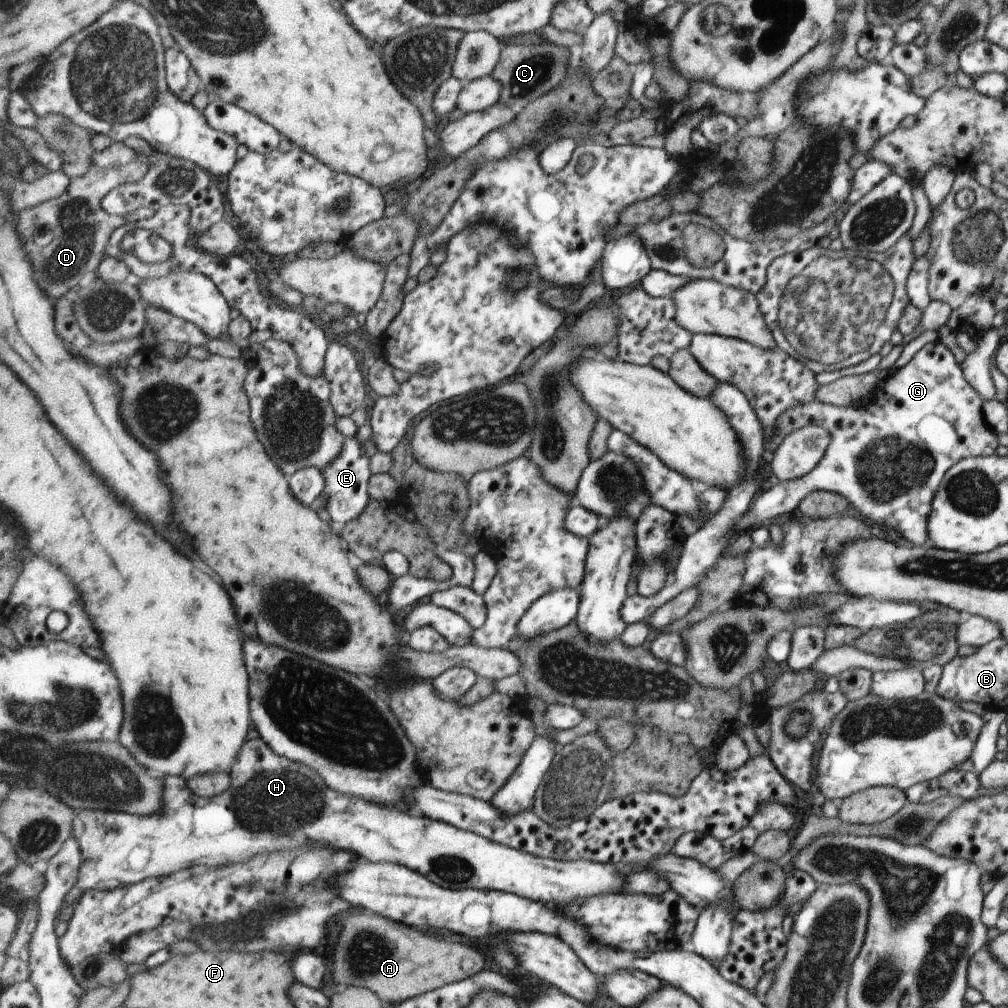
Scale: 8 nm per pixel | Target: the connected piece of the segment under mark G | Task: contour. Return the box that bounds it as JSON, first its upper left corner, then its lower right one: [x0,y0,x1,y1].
[734,344,997,546]

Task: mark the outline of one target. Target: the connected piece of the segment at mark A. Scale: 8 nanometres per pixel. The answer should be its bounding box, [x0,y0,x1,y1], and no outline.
[333,912,490,1006]

